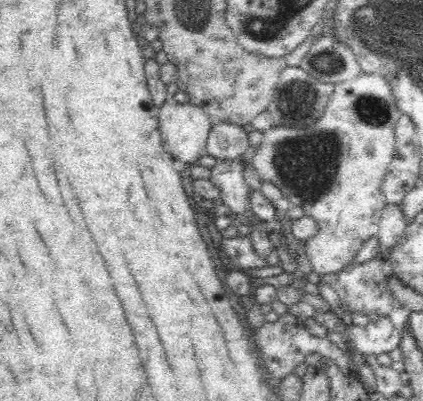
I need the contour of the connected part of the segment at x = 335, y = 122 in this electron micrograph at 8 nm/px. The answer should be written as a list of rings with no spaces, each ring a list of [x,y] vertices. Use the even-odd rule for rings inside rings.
[[[361,73],[354,79],[335,84],[335,89],[329,97],[328,103],[326,103],[326,107],[324,107],[322,111],[322,115],[318,117],[316,121],[312,121],[310,125],[303,127],[275,125],[262,133],[260,146],[256,148],[256,153],[252,158],[251,165],[254,166],[256,174],[260,176],[262,181],[268,181],[271,184],[274,184],[274,186],[280,189],[282,194],[284,194],[284,197],[286,197],[286,200],[288,200],[292,206],[300,206],[306,216],[310,216],[314,219],[314,221],[316,221],[318,229],[316,229],[316,233],[314,233],[310,239],[303,242],[303,247],[306,258],[312,265],[313,272],[318,274],[318,276],[322,277],[324,275],[338,273],[338,271],[346,269],[348,265],[356,261],[356,257],[358,257],[358,253],[362,250],[364,243],[366,243],[370,237],[378,235],[381,213],[384,206],[387,204],[387,199],[382,193],[381,185],[385,180],[386,172],[388,171],[389,165],[393,160],[396,151],[395,125],[401,114],[402,113],[400,113],[400,110],[398,110],[394,103],[394,96],[392,96],[392,91],[390,91],[390,87],[386,84],[386,79],[378,74]]]

